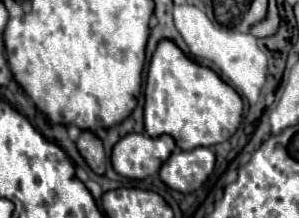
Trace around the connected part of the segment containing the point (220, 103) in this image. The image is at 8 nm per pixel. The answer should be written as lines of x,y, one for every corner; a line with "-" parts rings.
162,39
152,55
144,89
144,129
150,137
172,135
184,151
228,141
242,121
242,99
212,69
188,59
182,49

